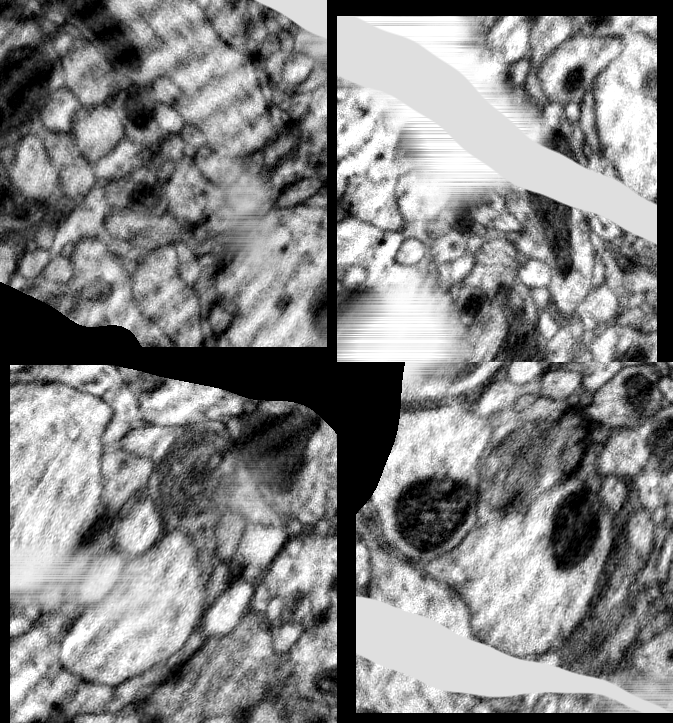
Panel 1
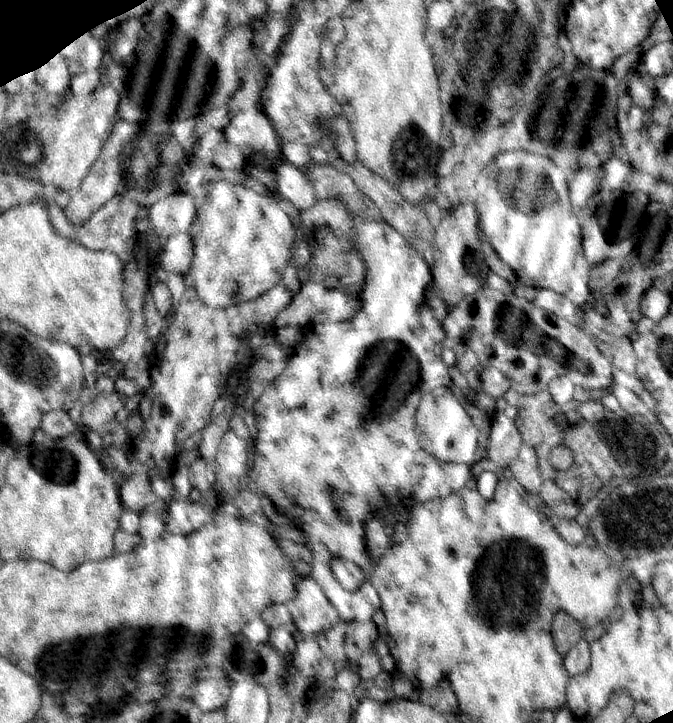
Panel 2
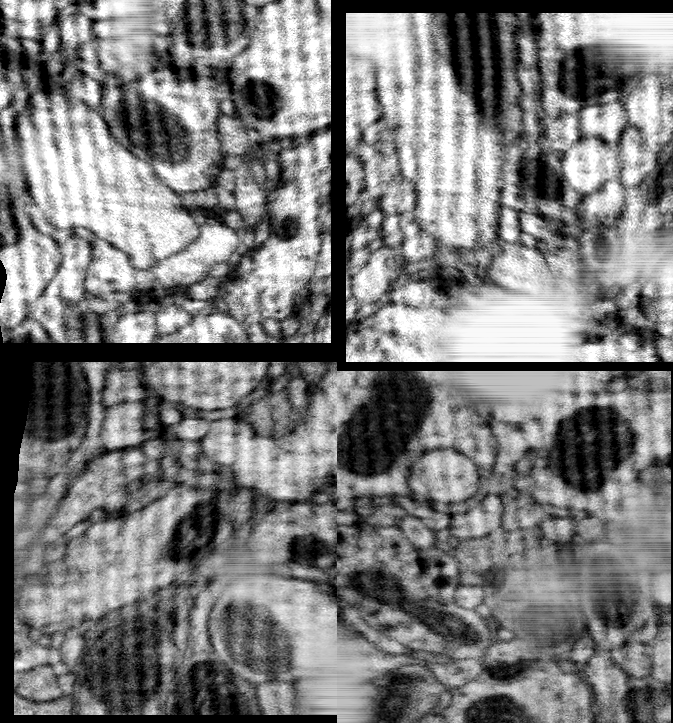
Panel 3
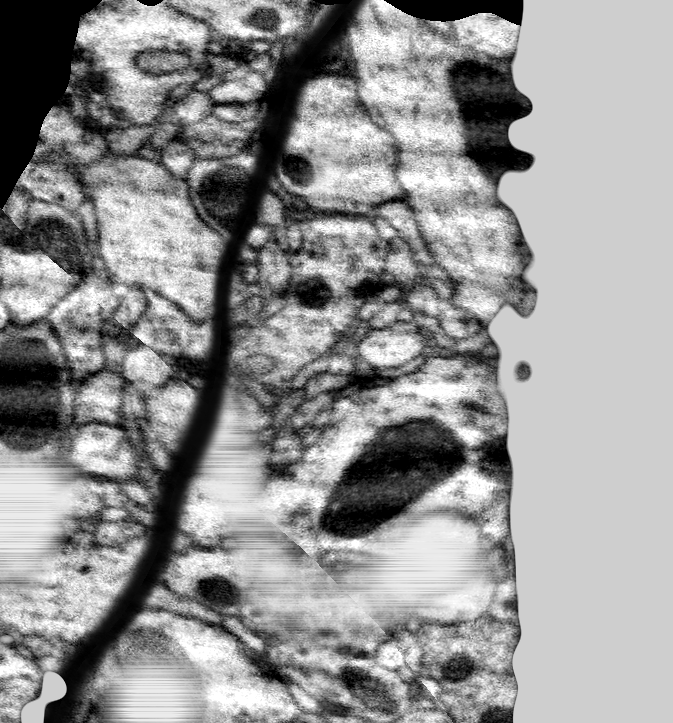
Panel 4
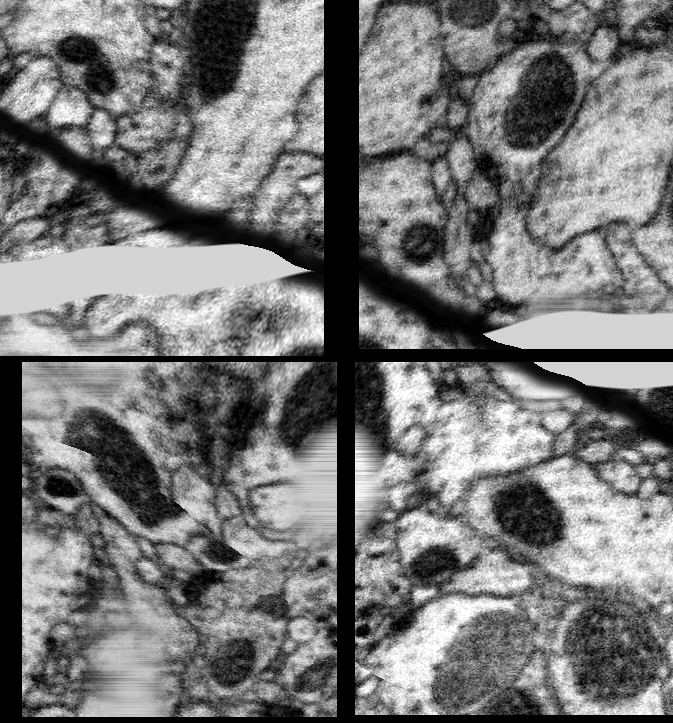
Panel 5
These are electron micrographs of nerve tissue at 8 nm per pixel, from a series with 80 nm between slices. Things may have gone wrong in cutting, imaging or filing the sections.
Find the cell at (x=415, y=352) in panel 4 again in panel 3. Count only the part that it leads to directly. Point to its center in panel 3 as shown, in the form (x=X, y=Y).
(x=370, y=282)

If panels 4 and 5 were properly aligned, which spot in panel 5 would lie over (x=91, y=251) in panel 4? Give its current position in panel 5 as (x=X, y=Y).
(x=668, y=185)

